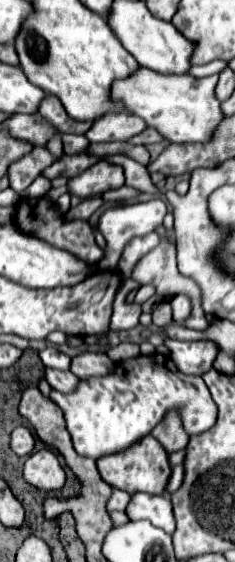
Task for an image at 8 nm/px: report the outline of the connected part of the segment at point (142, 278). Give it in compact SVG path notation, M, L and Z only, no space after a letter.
M168 236L162 238L162 240L164 240L162 244L158 244L158 246L156 246L154 250L150 250L142 260L138 260L138 264L134 266L130 278L136 280L136 282L142 284L142 286L144 286L144 284L152 284L152 286L156 288L156 293L164 297L176 295L176 293L182 293L188 296L188 298L192 300L192 304L194 304L194 312L192 312L190 320L186 320L186 322L181 325L189 329L203 331L208 328L208 322L206 322L205 313L202 312L202 308L200 308L200 288L194 286L194 280L184 278L184 276L178 272L178 268L176 268L176 252L174 252L174 248L166 242Z

